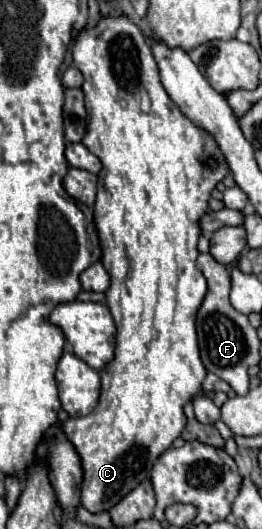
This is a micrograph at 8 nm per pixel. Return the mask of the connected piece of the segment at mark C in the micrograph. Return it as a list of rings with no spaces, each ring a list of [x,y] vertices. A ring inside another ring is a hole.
[[[107,17],[101,19],[97,27],[93,29],[83,29],[75,41],[73,47],[73,65],[83,73],[85,83],[83,83],[83,93],[85,93],[85,107],[87,107],[87,115],[89,115],[89,125],[87,125],[87,133],[83,137],[83,145],[99,157],[101,161],[101,173],[99,173],[99,185],[97,185],[97,201],[93,207],[93,217],[95,217],[95,227],[97,227],[97,235],[99,235],[99,245],[103,249],[101,253],[101,263],[107,269],[111,283],[109,289],[105,291],[107,297],[107,307],[113,315],[113,321],[117,325],[117,345],[115,345],[115,359],[111,363],[107,363],[99,375],[101,375],[101,397],[99,397],[99,405],[93,413],[89,413],[87,417],[73,417],[69,421],[63,423],[63,431],[67,433],[69,441],[75,445],[77,453],[81,455],[81,463],[83,463],[83,487],[81,487],[81,505],[87,507],[93,513],[99,511],[109,511],[113,505],[119,503],[119,499],[123,499],[133,487],[137,487],[145,477],[147,471],[153,467],[153,463],[159,459],[159,455],[163,451],[167,451],[173,443],[173,439],[177,439],[185,427],[185,413],[183,413],[183,405],[189,403],[199,391],[201,391],[201,383],[207,375],[201,357],[199,357],[199,347],[197,347],[197,333],[195,333],[195,317],[197,317],[197,309],[203,303],[203,297],[207,293],[207,283],[205,277],[201,275],[201,271],[195,267],[197,261],[197,243],[199,243],[199,221],[203,215],[209,213],[209,199],[211,199],[211,191],[215,189],[215,185],[227,175],[229,167],[225,163],[223,153],[219,151],[215,139],[211,135],[207,135],[203,129],[195,127],[181,111],[179,107],[171,101],[171,97],[167,95],[165,87],[159,81],[159,67],[153,59],[151,47],[147,45],[145,35],[139,31],[139,27],[129,21],[127,17]]]

